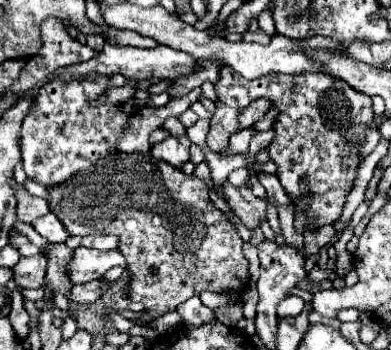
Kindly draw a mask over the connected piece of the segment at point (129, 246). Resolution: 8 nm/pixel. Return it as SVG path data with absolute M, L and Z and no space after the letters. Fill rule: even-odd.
M117 152L117 156L99 160L93 168L89 168L89 172L77 172L73 180L65 180L65 184L57 184L47 192L49 210L61 220L61 224L65 224L65 228L69 228L69 236L117 236L117 250L125 256L129 272L127 298L145 306L143 316L133 320L137 326L148 327L153 318L177 310L179 304L183 304L187 298L199 296L203 290L227 292L233 288L233 292L243 292L245 286L249 286L249 262L241 248L243 240L225 214L211 202L205 182L183 174L163 160L153 160L151 154Z

